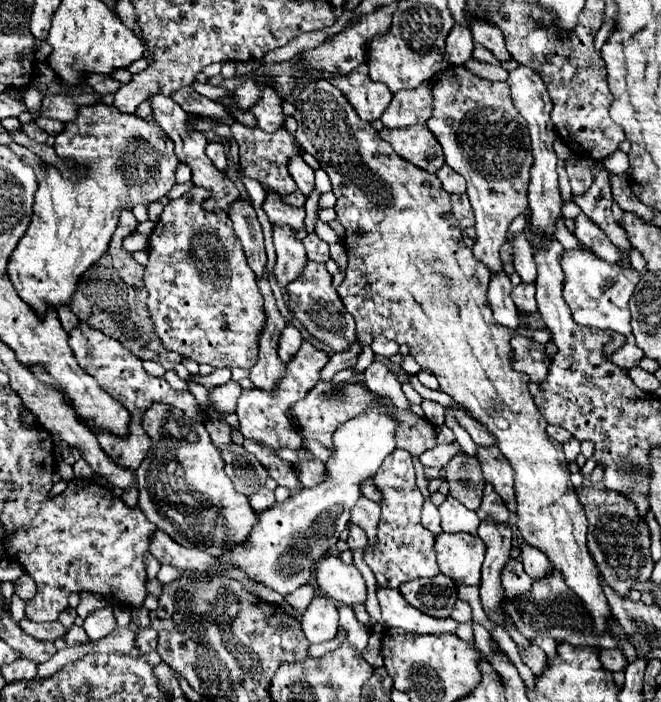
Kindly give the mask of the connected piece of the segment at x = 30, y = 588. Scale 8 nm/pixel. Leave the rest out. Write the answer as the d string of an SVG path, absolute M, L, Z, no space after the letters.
M23 574L21 578L17 578L13 584L15 584L15 594L21 600L27 602L27 600L31 600L35 596L35 582L27 574Z

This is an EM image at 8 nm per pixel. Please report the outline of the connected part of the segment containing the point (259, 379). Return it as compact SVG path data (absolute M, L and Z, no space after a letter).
M267 268L263 272L263 280L259 280L259 290L261 290L263 300L265 300L267 324L263 326L263 332L259 334L259 360L251 368L249 378L255 386L271 390L273 384L283 376L283 368L285 368L285 364L277 356L277 340L279 340L279 332L285 328L287 322L275 304L273 290L269 286Z

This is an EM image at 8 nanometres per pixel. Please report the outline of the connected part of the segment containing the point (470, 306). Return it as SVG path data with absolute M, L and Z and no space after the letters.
M307 84L301 88L293 116L297 120L297 142L305 152L319 160L321 168L329 174L333 194L337 196L335 210L337 220L345 226L343 246L349 258L347 276L337 292L357 322L359 346L369 346L375 336L407 344L421 370L431 370L437 376L441 390L497 438L497 448L515 472L515 524L523 540L545 552L553 568L563 574L567 586L583 600L587 612L591 612L595 636L605 632L613 636L613 614L603 596L597 564L587 550L587 518L583 516L583 504L579 504L577 490L569 480L571 472L563 456L563 446L547 436L547 420L543 420L543 414L531 400L527 374L513 368L513 348L509 340L515 332L493 320L487 302L491 272L489 268L483 268L483 264L475 260L471 248L467 248L459 224L451 214L449 194L443 192L435 174L423 172L419 166L403 160L391 144L379 138L379 132L369 122L359 120L355 108L351 108L349 100L333 84Z

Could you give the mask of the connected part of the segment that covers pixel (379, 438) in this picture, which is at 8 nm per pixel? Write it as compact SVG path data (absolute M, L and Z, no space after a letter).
M385 400L371 402L363 414L343 422L333 434L333 450L327 464L327 478L315 488L301 490L283 504L273 504L259 514L251 536L245 544L221 556L221 564L235 564L251 578L265 582L279 594L289 594L307 584L313 562L335 548L339 534L349 524L351 508L361 496L361 488L375 476L383 460L395 450L397 420L391 418Z

